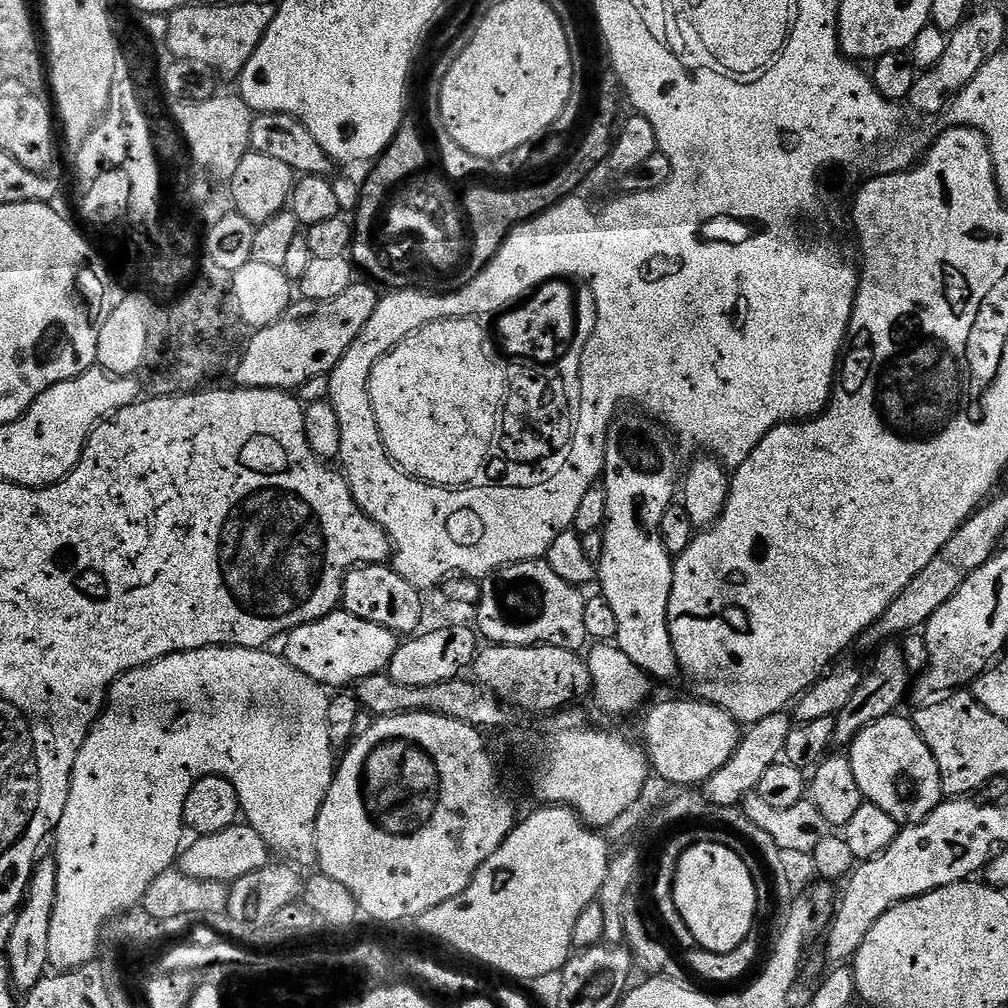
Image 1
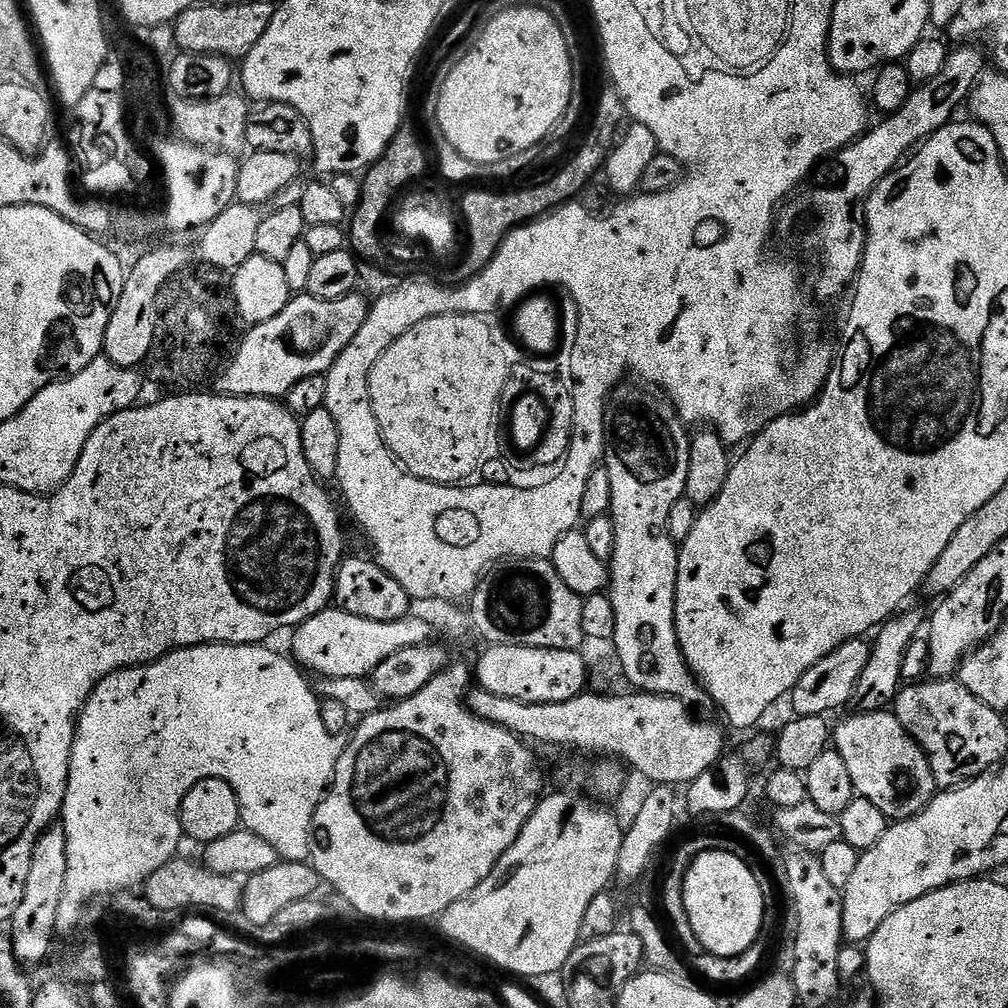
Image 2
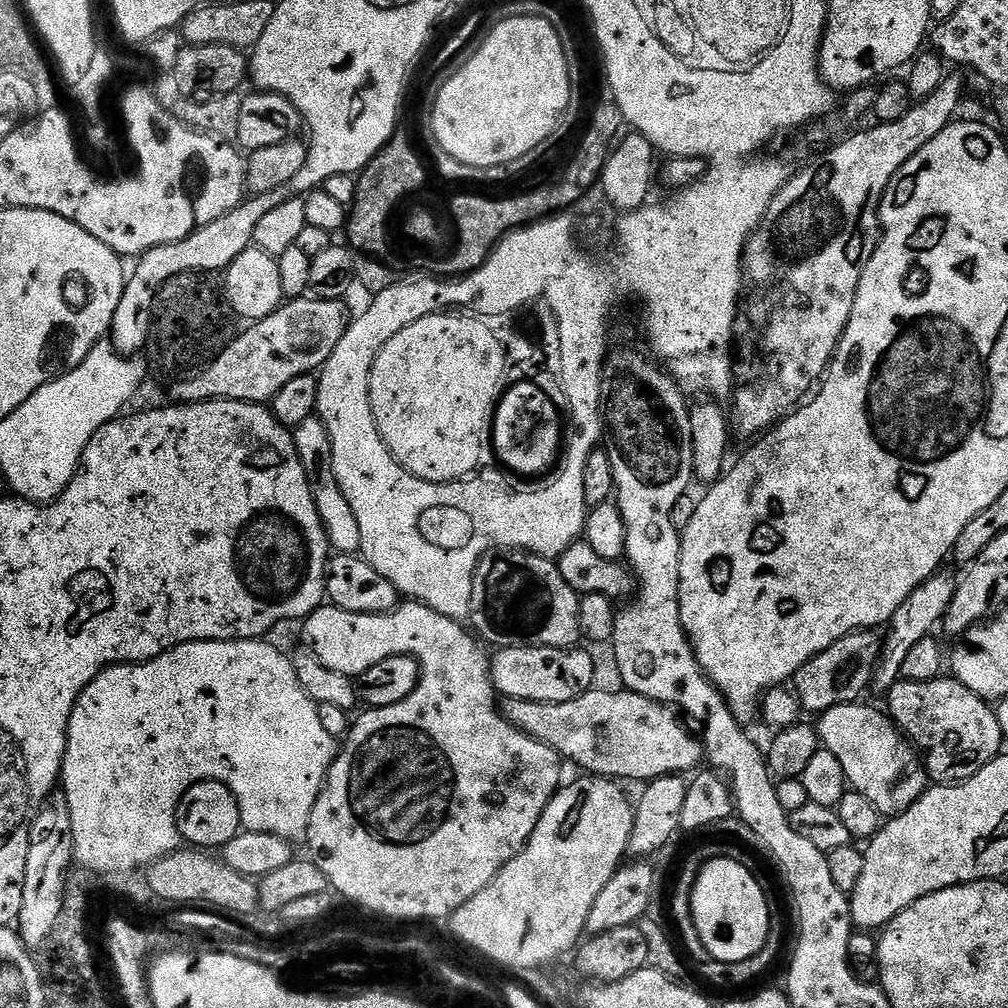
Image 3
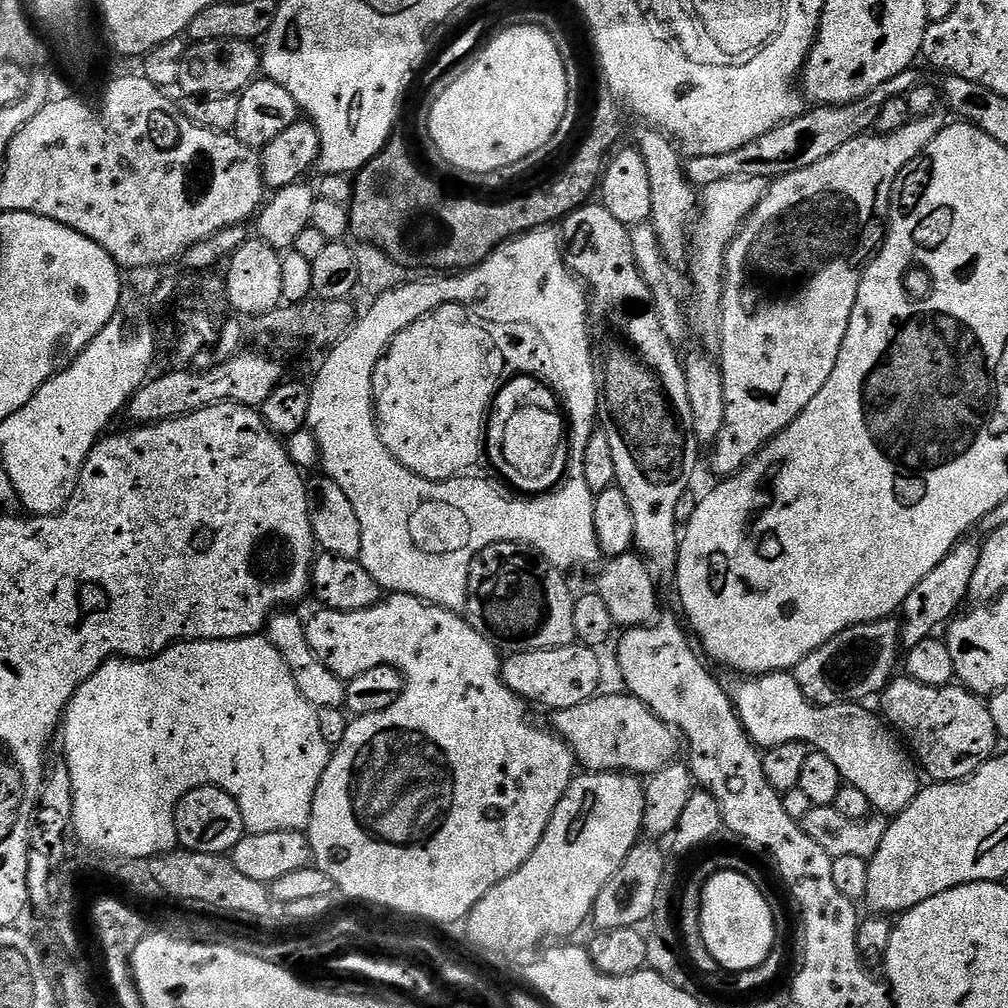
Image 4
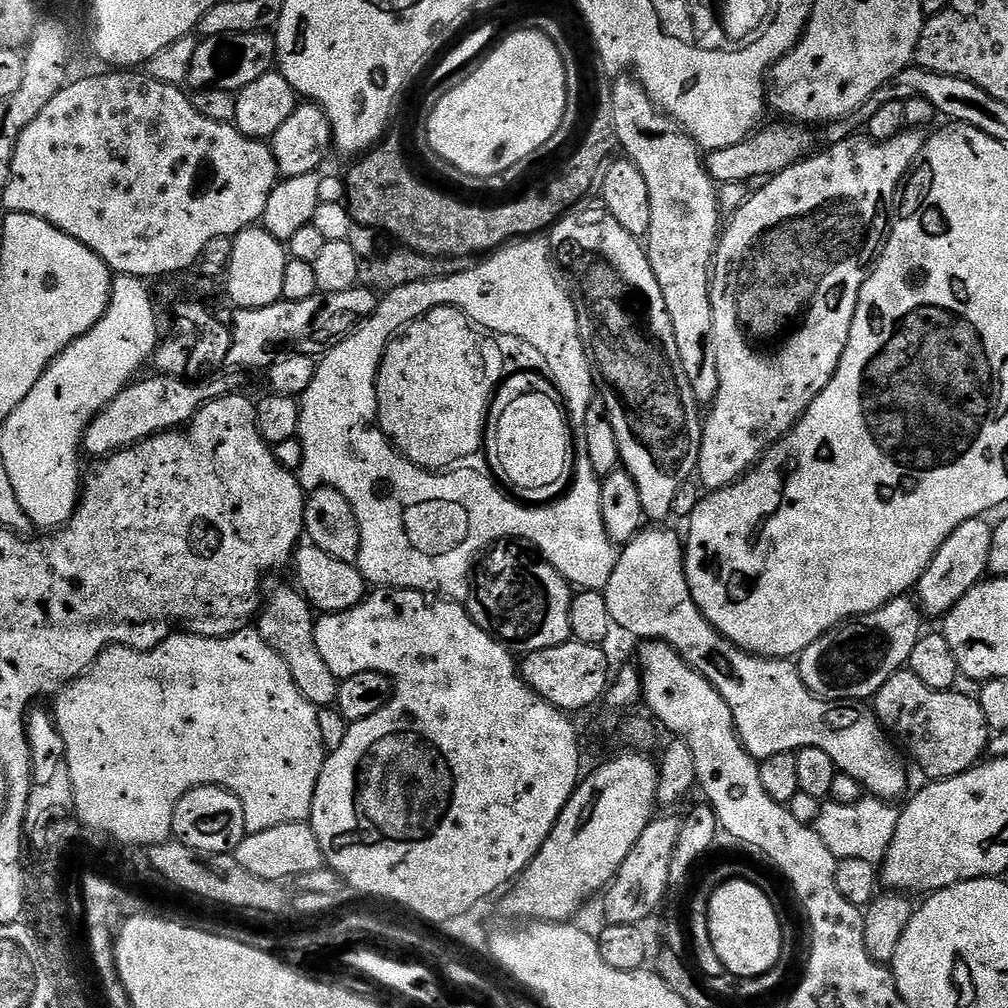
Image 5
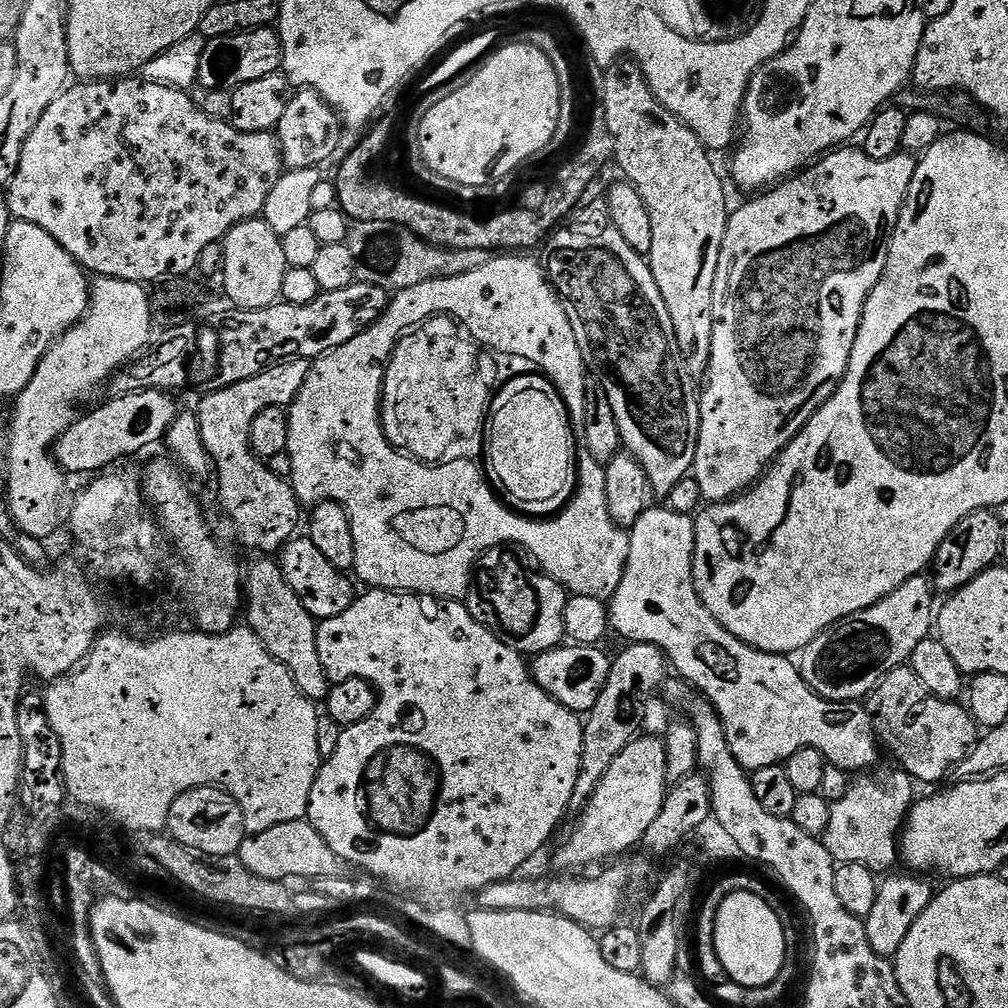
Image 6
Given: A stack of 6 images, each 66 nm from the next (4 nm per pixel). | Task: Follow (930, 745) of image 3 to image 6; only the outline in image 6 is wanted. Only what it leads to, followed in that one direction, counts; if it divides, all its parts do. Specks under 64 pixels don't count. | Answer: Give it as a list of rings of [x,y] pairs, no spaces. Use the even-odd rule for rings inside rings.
[[[908,666],[894,669],[876,687],[870,697],[870,711],[879,743],[896,755],[897,762],[905,768],[901,769],[916,782],[938,783],[951,768],[959,769],[976,746],[978,725],[967,707],[930,694]]]

